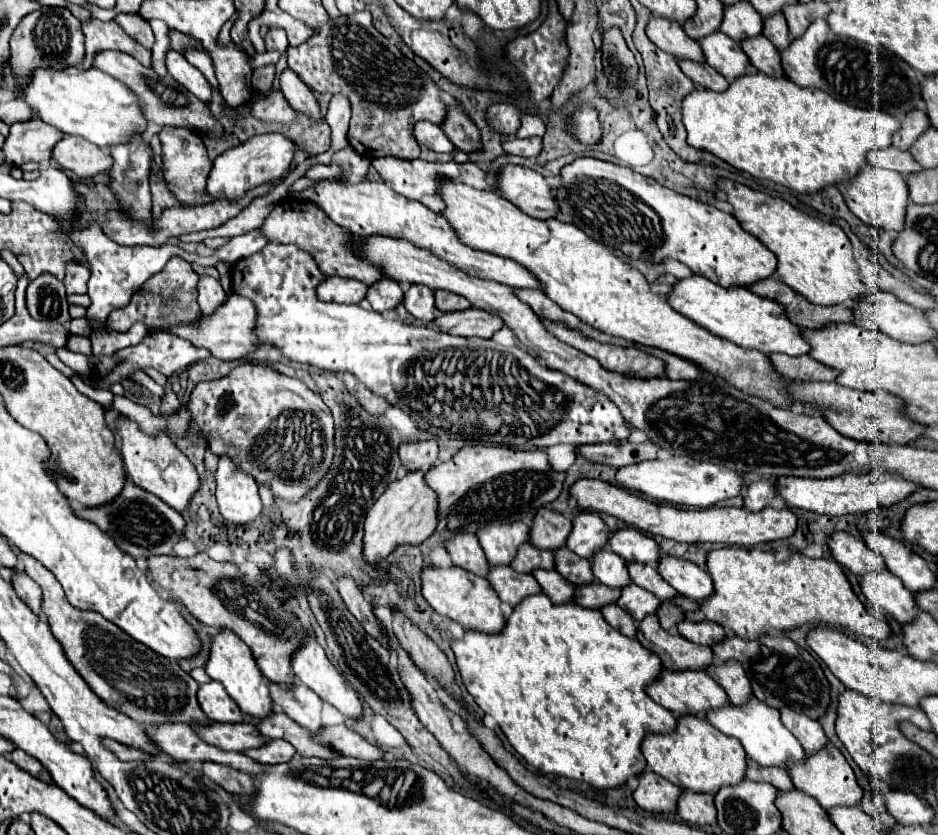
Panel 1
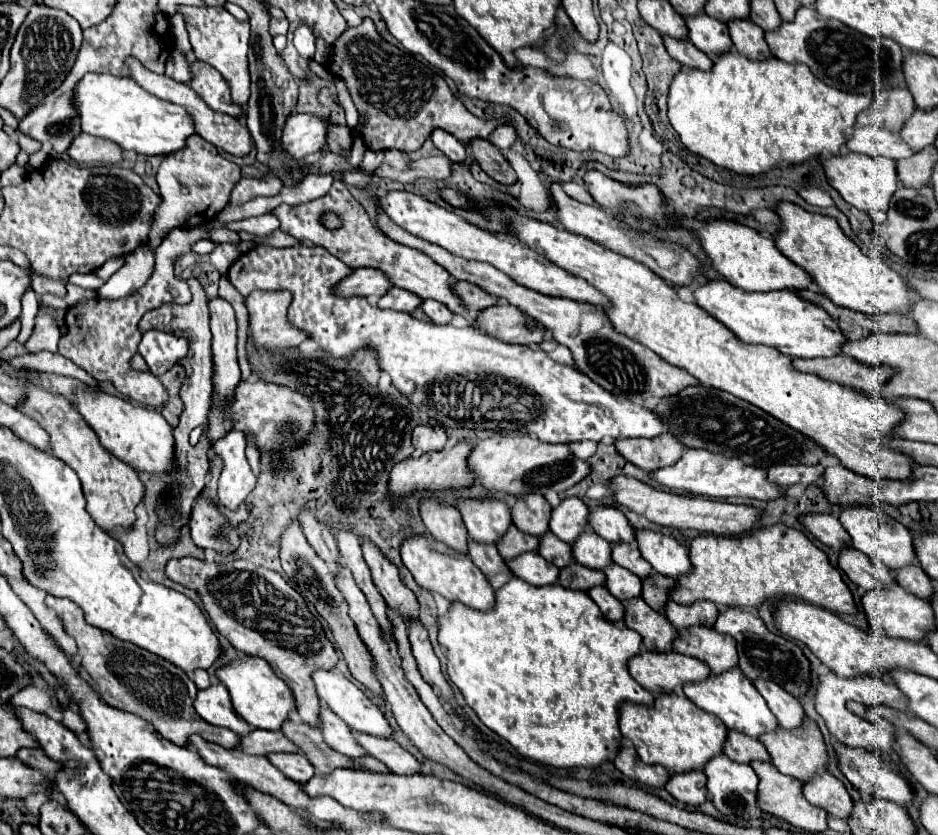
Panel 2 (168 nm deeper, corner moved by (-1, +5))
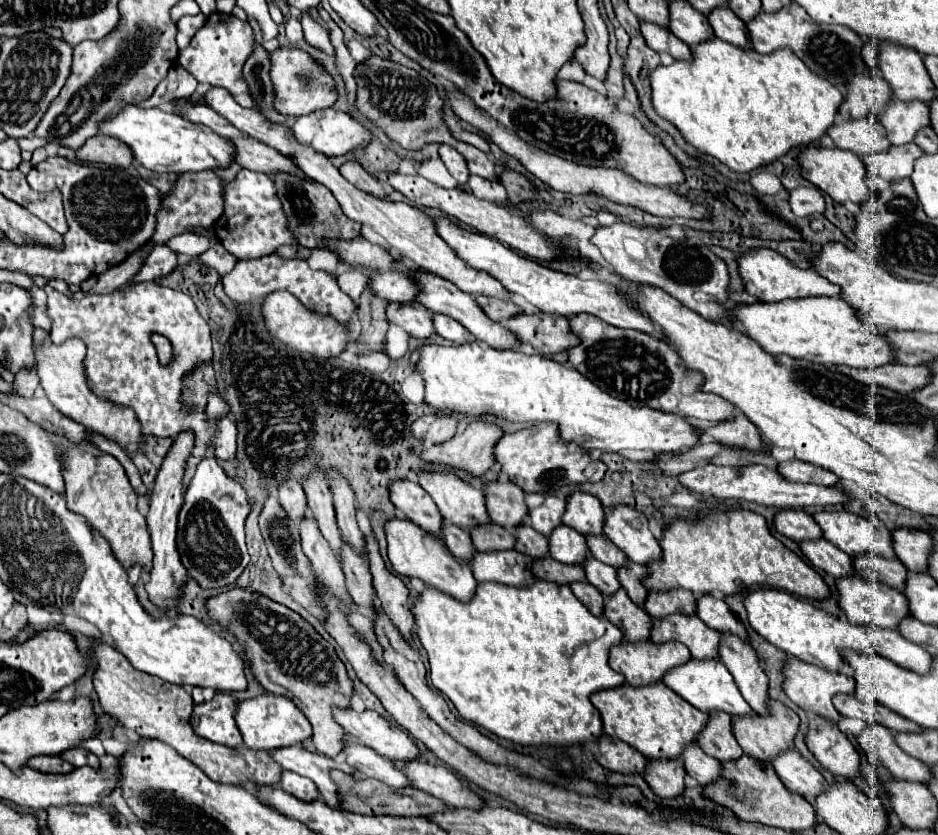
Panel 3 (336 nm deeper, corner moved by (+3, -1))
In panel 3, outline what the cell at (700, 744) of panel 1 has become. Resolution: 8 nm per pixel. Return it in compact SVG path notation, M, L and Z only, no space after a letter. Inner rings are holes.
M663 682L641 688L623 684L613 690L601 690L591 696L591 702L601 712L605 734L627 742L631 748L639 750L647 760L679 760L685 746L697 744L699 734L709 722L707 714L695 710L693 706L687 706L687 702L683 702L683 698L679 698L673 690L667 690Z

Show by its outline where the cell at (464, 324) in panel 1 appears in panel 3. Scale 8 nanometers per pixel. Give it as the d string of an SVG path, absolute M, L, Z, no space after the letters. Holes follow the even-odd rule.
M521 312L519 316L507 320L505 326L517 336L521 344L531 344L541 354L563 352L579 344L579 340L571 334L567 320L555 314Z

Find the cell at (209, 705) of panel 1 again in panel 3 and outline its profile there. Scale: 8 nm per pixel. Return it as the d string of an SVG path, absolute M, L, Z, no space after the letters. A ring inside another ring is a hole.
M217 692L213 700L197 704L191 714L191 726L195 734L219 742L231 748L237 748L243 740L235 724L235 700L231 694Z

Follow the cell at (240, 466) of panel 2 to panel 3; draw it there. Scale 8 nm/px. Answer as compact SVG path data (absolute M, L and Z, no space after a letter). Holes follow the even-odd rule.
M141 282L135 286L123 286L125 294L93 294L79 302L51 290L47 308L53 318L51 340L61 344L68 338L81 338L87 344L85 370L95 394L109 398L115 404L131 406L143 424L145 434L169 436L179 434L179 426L195 426L197 446L207 442L215 444L219 460L237 458L237 428L231 418L223 418L217 430L209 430L205 412L185 412L179 402L181 378L191 372L199 362L211 362L211 336L209 326L197 312L193 300L185 292L163 288L157 282ZM157 332L171 340L175 360L169 366L159 366L157 352L149 336Z

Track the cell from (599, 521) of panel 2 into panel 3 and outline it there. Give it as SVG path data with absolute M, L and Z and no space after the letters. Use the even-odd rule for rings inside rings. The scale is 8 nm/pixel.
M585 492L571 494L567 510L563 514L565 526L587 536L587 534L603 534L603 522L605 522L605 508L595 496Z

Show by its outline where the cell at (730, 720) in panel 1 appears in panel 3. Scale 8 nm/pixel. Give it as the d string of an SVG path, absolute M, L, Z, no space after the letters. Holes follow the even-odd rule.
M691 660L691 662L671 670L663 678L663 684L705 714L713 714L713 712L721 710L721 712L727 712L729 716L755 716L755 710L751 710L751 706L741 698L741 692L737 688L731 672L727 670L727 666L721 660Z

